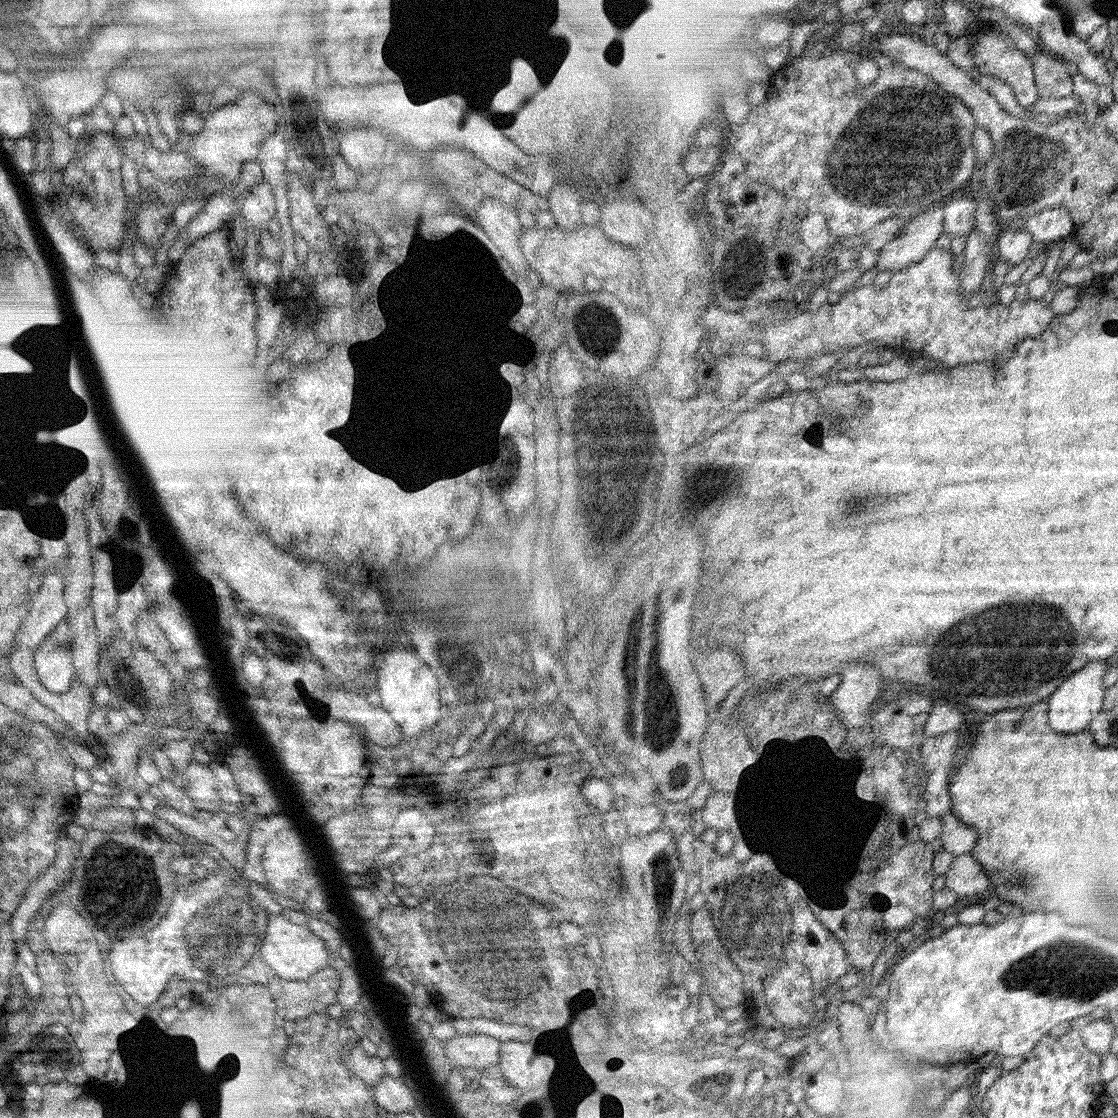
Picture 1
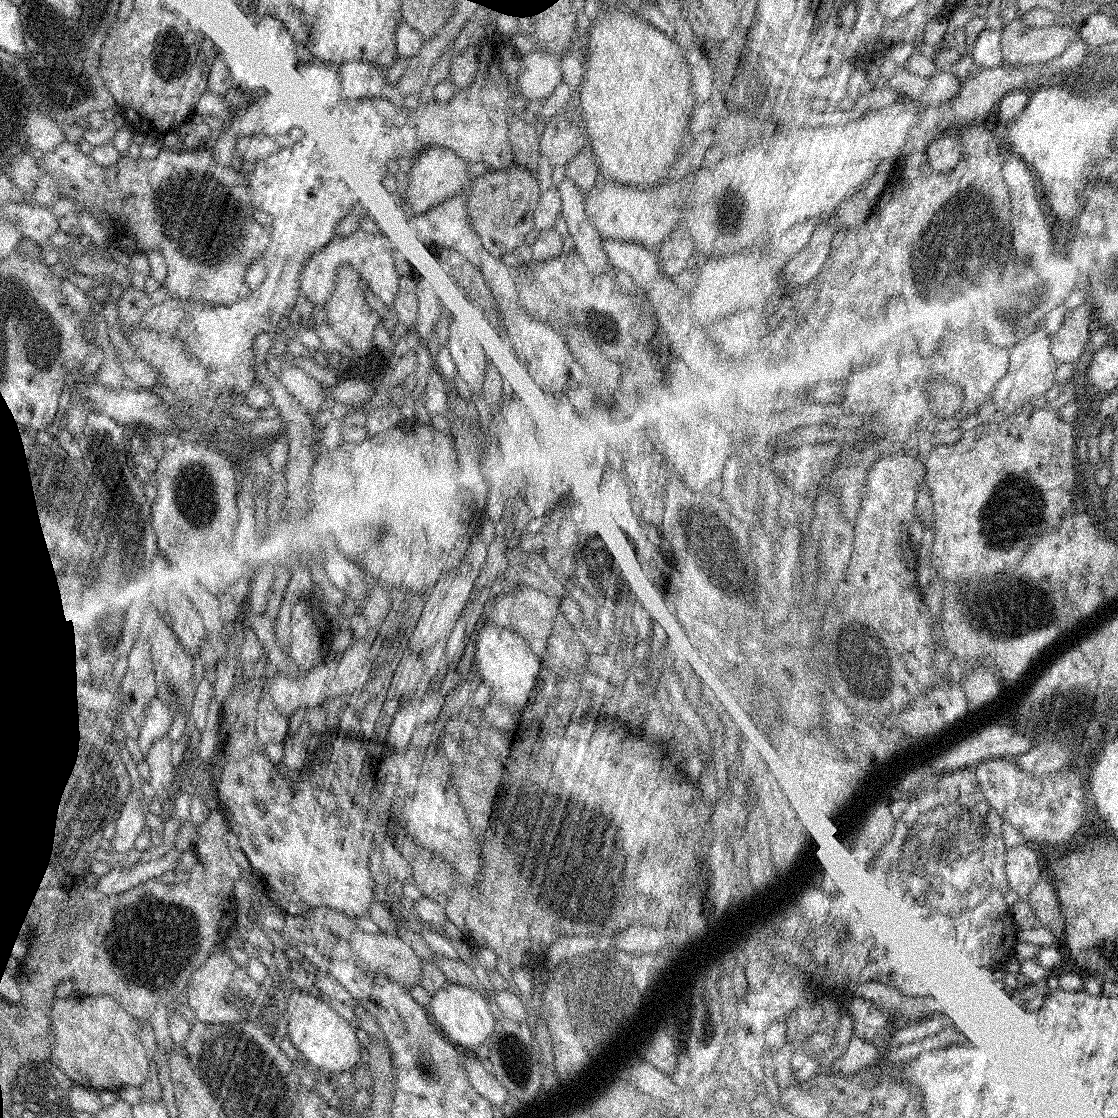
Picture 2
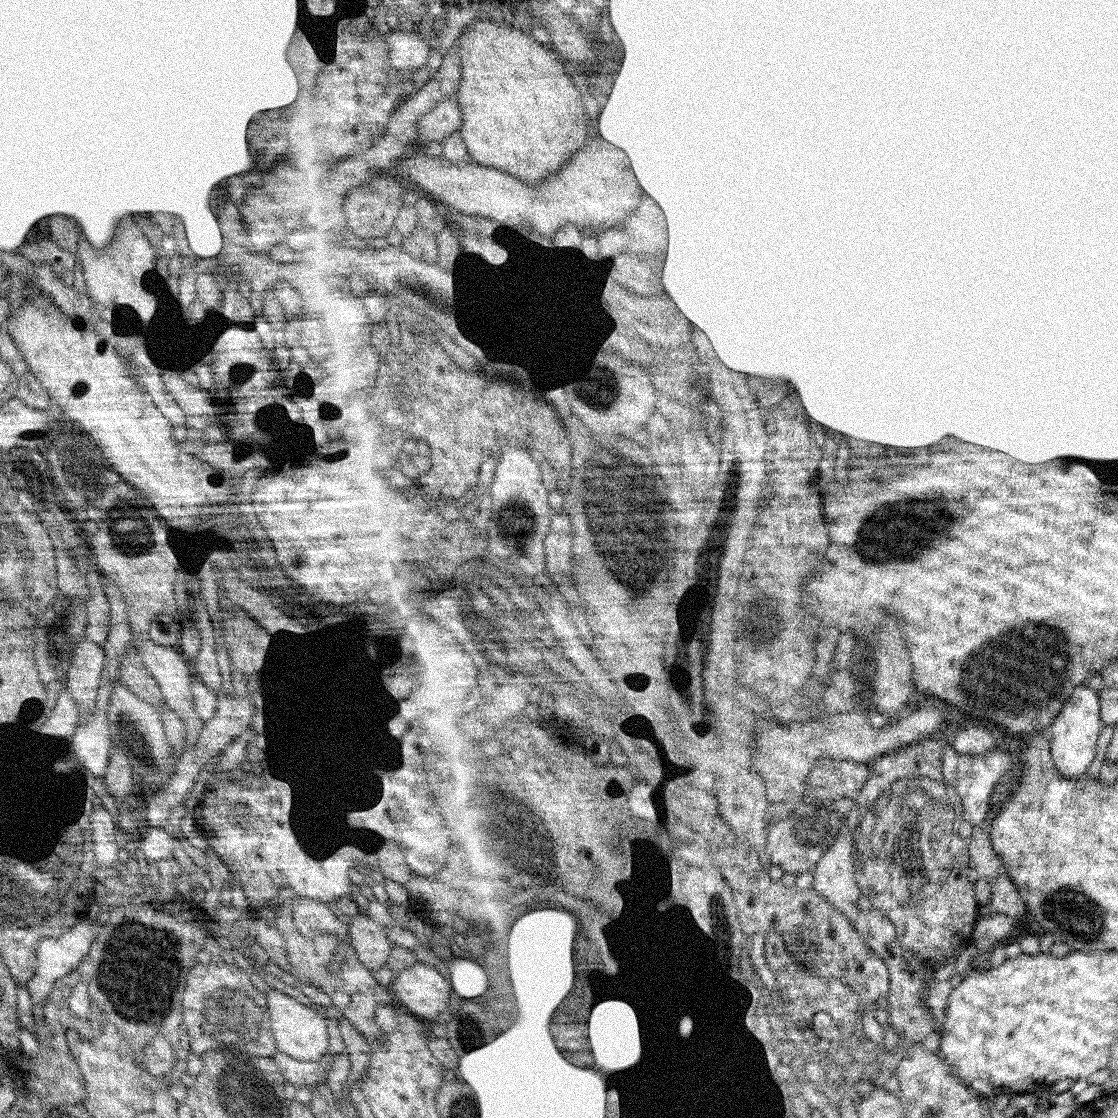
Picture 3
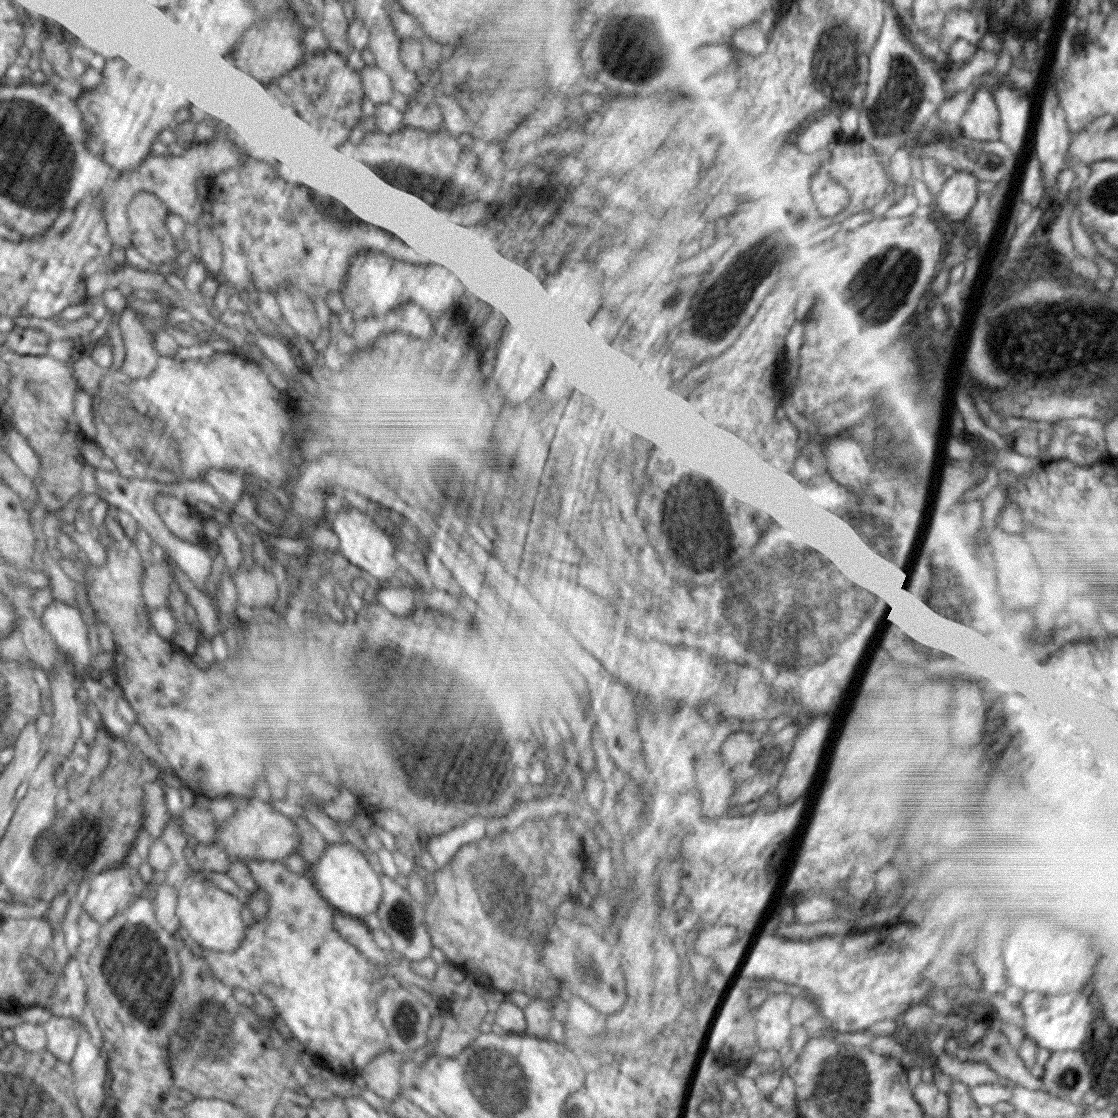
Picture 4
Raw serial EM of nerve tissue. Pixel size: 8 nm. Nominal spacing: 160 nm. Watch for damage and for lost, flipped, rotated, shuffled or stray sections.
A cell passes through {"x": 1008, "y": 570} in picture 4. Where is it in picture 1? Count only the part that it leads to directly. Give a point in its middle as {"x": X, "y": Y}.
{"x": 1080, "y": 702}

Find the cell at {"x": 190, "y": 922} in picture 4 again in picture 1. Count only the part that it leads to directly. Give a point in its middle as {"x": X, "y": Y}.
{"x": 296, "y": 955}

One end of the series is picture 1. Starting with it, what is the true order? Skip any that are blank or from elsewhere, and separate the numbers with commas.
1, 3, 2, 4

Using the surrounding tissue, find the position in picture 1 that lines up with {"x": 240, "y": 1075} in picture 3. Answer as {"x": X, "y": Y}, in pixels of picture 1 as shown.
{"x": 221, "y": 992}

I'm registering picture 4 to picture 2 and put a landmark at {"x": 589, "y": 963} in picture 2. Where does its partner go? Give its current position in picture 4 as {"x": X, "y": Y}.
{"x": 485, "y": 844}

